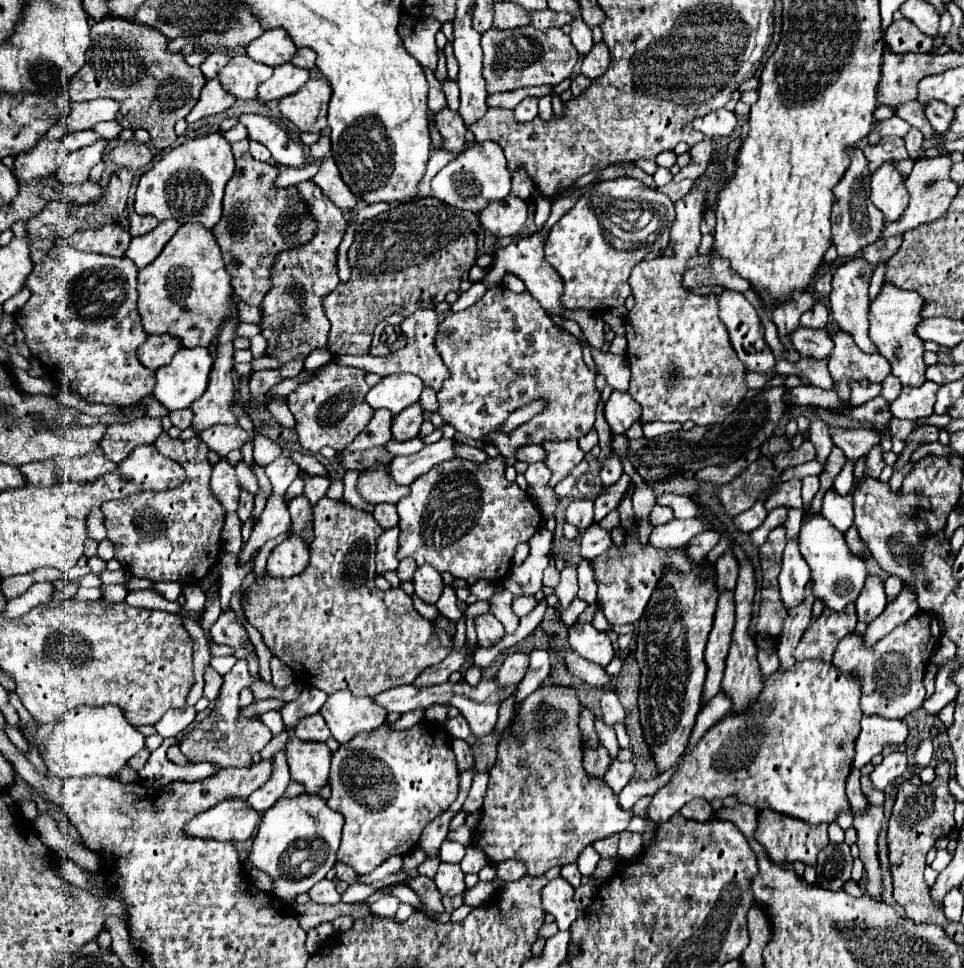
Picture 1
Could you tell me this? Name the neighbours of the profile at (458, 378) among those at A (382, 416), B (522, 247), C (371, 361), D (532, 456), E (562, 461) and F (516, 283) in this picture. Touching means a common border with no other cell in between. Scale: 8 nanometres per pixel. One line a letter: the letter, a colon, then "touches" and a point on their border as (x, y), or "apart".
A: apart
B: touches (537, 302)
C: touches (440, 357)
D: touches (526, 446)
E: touches (559, 441)
F: touches (512, 290)

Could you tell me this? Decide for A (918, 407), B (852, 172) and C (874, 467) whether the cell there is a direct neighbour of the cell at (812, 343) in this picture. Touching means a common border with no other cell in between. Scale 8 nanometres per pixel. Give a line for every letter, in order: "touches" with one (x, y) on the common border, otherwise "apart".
A: apart
B: apart
C: apart

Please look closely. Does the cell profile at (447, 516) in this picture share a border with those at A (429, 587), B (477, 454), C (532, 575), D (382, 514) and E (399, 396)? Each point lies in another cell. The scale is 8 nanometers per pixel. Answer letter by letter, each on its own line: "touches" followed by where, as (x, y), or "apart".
A: touches (431, 566)
B: touches (471, 460)
C: touches (508, 574)
D: touches (397, 514)
E: apart

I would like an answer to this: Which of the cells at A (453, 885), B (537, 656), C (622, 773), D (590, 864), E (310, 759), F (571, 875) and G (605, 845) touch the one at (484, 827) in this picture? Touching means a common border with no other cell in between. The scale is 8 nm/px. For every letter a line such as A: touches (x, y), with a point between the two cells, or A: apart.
A: apart
B: touches (530, 694)
C: touches (610, 786)
D: touches (581, 852)
E: apart
F: touches (568, 864)
G: touches (605, 837)

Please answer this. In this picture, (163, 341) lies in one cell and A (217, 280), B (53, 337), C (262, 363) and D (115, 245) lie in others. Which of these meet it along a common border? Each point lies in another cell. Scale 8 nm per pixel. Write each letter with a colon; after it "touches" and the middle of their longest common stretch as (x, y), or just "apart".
A: touches (169, 334)
B: touches (140, 358)
C: apart
D: apart

